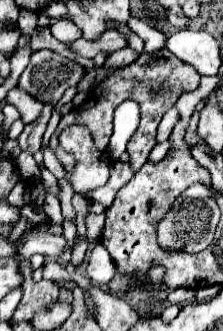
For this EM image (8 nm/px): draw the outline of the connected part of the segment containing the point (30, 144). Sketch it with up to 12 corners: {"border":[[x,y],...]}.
{"border":[[51,106],[43,114],[25,124],[17,138],[21,150],[35,154],[51,118]]}

